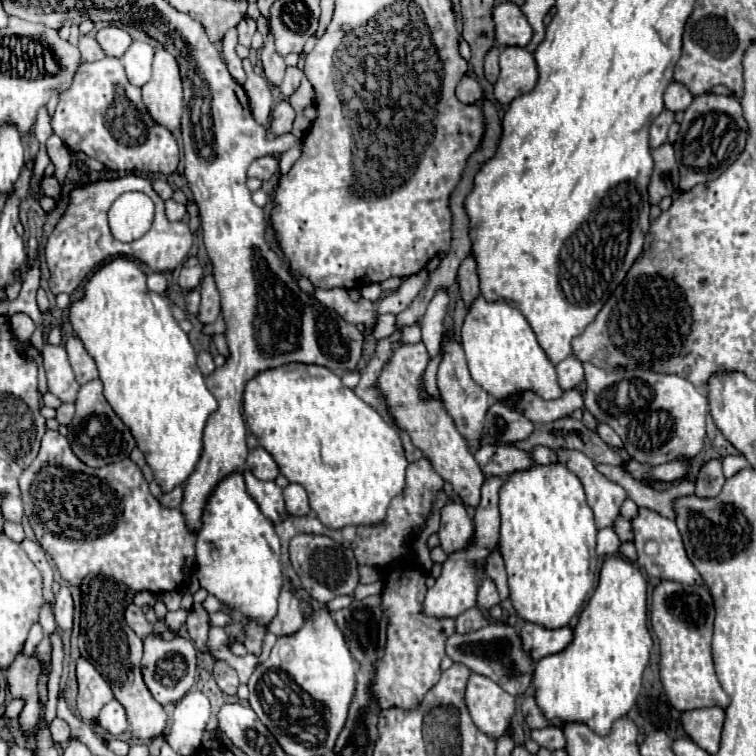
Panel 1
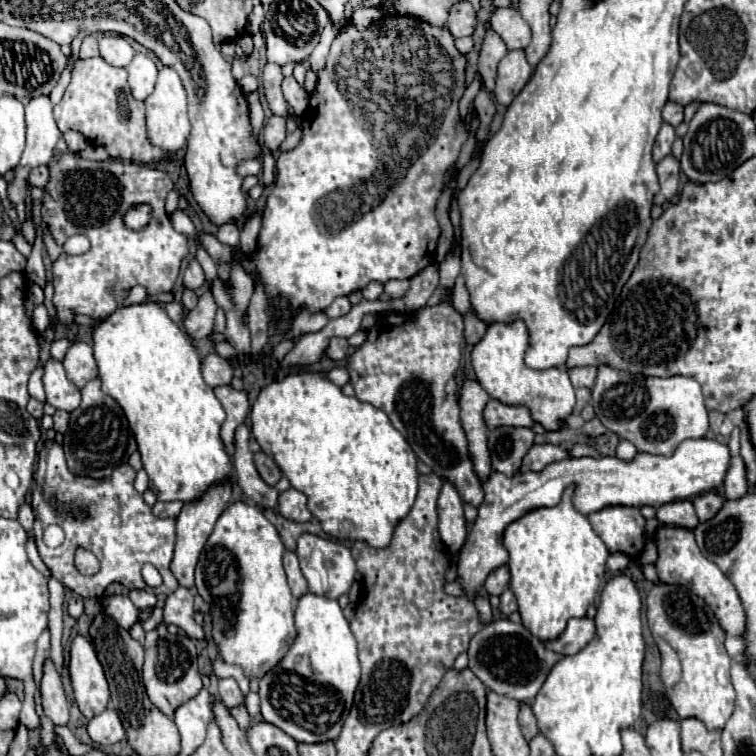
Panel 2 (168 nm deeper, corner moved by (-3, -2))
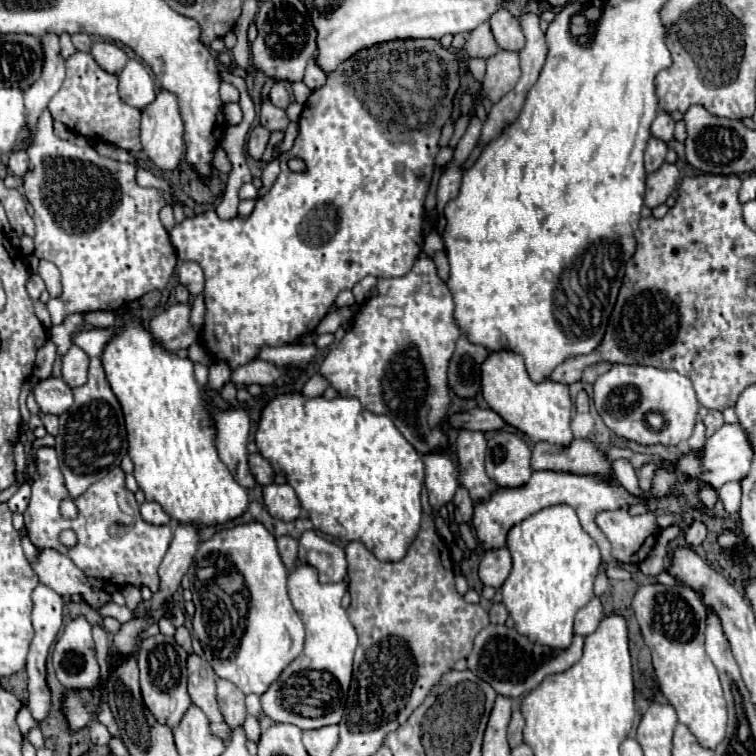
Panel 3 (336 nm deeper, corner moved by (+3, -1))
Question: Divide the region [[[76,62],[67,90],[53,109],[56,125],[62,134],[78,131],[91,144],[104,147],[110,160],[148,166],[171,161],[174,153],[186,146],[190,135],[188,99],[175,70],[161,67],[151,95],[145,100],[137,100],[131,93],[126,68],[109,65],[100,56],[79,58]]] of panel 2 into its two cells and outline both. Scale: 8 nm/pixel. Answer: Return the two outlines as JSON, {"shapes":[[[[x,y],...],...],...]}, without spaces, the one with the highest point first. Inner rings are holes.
{"shapes":[[[[92,57],[76,61],[67,90],[61,102],[54,106],[56,125],[62,134],[78,131],[91,144],[100,145],[109,153],[110,160],[137,162],[152,165],[159,161],[171,161],[174,152],[157,148],[149,141],[144,100],[137,100],[128,84],[128,72],[124,67],[109,65],[105,59]]],[[[161,67],[158,74],[153,92],[144,100],[148,137],[149,141],[156,145],[157,148],[175,153],[186,146],[190,135],[186,89],[183,88],[179,74],[172,68]]]]}

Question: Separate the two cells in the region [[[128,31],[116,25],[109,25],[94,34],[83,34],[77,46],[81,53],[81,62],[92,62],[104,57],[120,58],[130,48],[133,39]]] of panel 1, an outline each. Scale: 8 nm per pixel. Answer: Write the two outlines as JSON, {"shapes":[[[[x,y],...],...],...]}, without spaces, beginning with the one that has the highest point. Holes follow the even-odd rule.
{"shapes":[[[[109,25],[98,30],[94,36],[107,57],[122,57],[133,42],[128,31],[116,25]]],[[[83,34],[79,39],[80,42],[77,47],[81,53],[81,62],[92,62],[104,59],[107,56],[102,48],[100,48],[100,44],[96,41],[94,34]]]]}

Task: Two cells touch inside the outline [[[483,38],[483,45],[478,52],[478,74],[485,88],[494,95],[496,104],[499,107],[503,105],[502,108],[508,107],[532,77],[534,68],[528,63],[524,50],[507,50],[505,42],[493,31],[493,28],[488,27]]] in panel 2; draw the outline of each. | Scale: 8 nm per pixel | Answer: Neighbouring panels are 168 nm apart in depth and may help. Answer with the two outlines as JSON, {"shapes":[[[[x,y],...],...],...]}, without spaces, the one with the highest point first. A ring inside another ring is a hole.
{"shapes":[[[[488,27],[486,35],[483,38],[483,45],[478,52],[478,74],[485,84],[485,88],[489,92],[493,92],[496,84],[498,65],[501,59],[507,55],[508,50],[505,42],[493,31],[493,28]]],[[[508,50],[498,65],[496,84],[492,95],[502,108],[508,107],[532,77],[534,68],[528,63],[524,50]]]]}

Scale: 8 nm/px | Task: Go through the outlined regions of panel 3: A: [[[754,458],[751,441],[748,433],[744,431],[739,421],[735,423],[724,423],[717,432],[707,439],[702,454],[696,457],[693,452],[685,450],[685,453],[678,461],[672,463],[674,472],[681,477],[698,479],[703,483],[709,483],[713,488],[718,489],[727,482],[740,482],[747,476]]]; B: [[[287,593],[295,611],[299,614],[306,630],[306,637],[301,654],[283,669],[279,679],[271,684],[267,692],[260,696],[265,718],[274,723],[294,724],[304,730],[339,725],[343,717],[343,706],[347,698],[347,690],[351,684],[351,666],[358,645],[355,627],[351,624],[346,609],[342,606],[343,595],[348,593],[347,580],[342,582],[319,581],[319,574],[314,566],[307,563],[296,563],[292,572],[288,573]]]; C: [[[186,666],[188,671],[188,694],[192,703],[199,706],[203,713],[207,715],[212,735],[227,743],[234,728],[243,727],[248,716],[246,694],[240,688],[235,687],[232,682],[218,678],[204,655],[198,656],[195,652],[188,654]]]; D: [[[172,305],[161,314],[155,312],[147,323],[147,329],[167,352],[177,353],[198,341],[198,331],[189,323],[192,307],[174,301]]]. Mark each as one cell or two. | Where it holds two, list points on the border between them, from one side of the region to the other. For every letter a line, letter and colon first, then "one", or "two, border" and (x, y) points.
A: one
B: one
C: two, border (218, 678), (215, 681), (215, 696), (218, 710), (221, 717), (232, 730)
D: one

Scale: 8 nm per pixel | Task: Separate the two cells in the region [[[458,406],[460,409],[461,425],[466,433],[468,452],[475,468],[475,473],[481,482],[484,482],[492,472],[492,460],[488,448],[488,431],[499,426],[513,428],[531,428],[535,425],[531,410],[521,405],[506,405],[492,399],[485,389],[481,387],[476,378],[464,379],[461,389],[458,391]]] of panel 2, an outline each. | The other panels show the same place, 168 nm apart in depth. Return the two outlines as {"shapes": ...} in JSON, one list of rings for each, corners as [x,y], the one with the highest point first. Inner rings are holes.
{"shapes":[[[[476,378],[464,379],[458,391],[458,406],[461,425],[466,433],[468,452],[475,468],[475,473],[484,482],[492,472],[492,460],[488,448],[488,431],[484,413],[489,403],[489,394],[481,387]]],[[[490,399],[485,406],[484,413],[486,428],[495,429],[499,426],[510,426],[513,428],[531,428],[535,425],[531,410],[521,405],[506,405]]]]}

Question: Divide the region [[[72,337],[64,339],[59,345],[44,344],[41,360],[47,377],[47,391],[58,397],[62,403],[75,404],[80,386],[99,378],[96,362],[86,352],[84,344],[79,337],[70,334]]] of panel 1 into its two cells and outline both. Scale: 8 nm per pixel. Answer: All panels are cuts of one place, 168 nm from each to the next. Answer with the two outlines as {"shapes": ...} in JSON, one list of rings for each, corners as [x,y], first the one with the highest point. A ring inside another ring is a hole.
{"shapes":[[[[74,334],[70,335],[72,337],[68,341],[64,339],[62,344],[64,344],[76,381],[82,386],[93,379],[99,378],[98,368],[94,359],[86,352],[82,340]]],[[[44,344],[41,360],[47,377],[47,391],[62,403],[75,404],[81,385],[72,372],[64,344]]]]}

